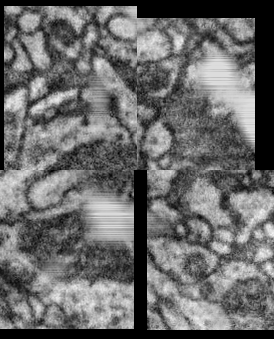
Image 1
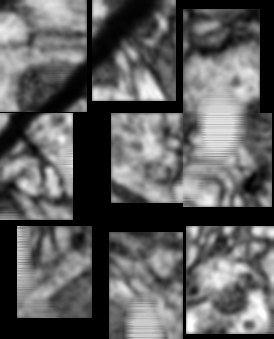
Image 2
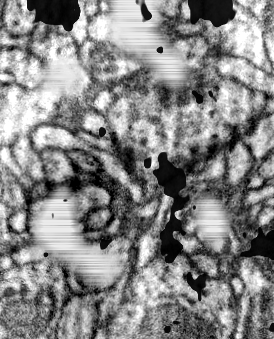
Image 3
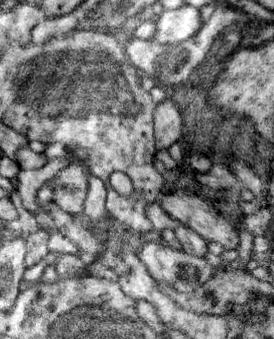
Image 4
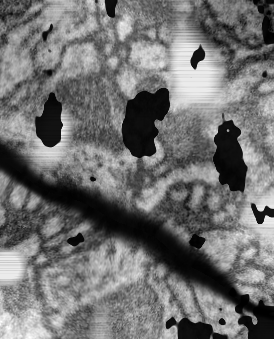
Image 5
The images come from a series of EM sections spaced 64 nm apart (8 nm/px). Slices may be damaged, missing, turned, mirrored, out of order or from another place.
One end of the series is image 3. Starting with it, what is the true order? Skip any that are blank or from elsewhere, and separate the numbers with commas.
3, 5, 1, 4, 2

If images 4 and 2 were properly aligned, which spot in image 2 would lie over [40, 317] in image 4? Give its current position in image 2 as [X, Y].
[30, 294]

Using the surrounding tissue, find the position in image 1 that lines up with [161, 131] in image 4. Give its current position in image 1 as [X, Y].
[146, 145]

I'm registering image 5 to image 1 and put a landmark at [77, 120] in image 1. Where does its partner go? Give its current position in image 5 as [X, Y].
[103, 257]

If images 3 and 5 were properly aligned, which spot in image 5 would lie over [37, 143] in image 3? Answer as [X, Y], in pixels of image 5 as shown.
[211, 177]

